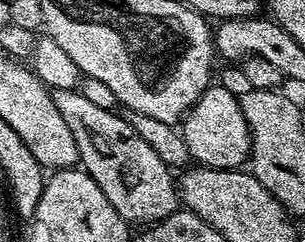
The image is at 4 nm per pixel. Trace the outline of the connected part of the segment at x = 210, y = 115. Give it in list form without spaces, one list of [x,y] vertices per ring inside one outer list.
[[[210,84],[183,118],[180,126],[181,138],[187,143],[190,158],[197,165],[205,165],[209,169],[241,169],[250,160],[253,151],[253,134],[247,127],[247,119],[243,119],[243,107],[240,100],[231,91],[227,91],[221,84]]]

